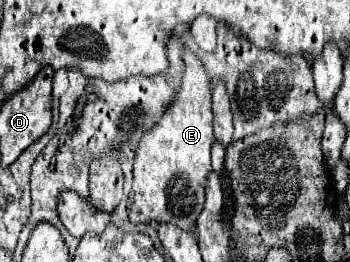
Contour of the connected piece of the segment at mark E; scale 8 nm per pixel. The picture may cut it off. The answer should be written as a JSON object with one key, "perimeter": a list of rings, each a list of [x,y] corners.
{"perimeter":[[[184,54],[186,70],[182,88],[166,110],[162,120],[144,134],[138,144],[134,160],[134,182],[128,200],[128,218],[132,224],[176,224],[182,230],[194,228],[206,196],[206,180],[210,166],[212,134],[212,84],[204,72],[200,60],[192,54]]]}

